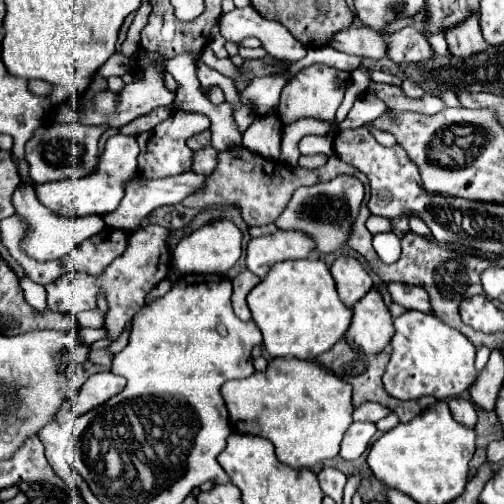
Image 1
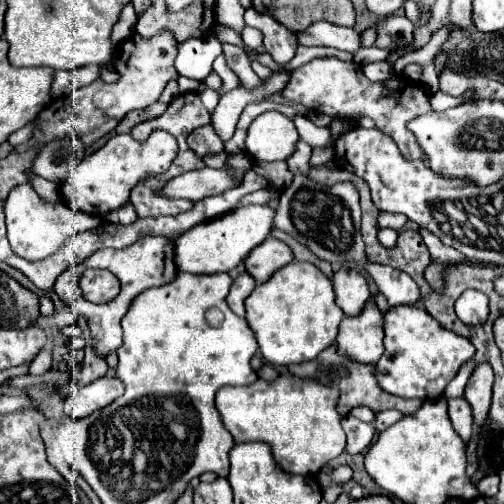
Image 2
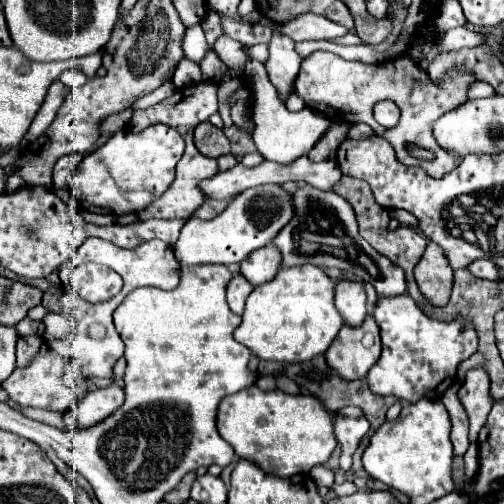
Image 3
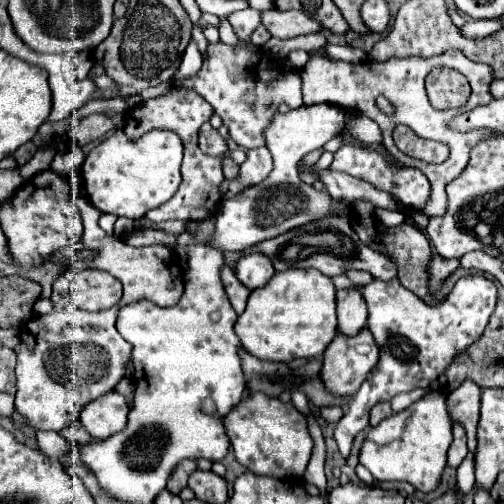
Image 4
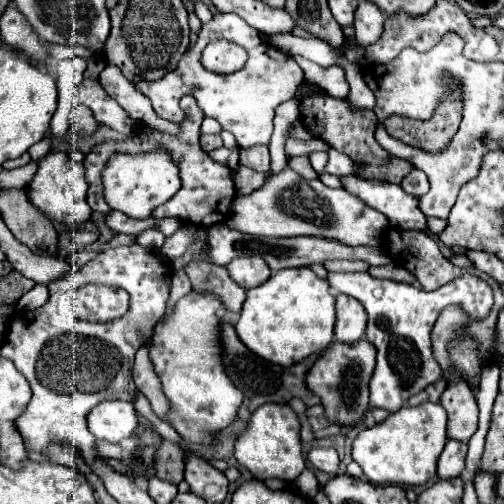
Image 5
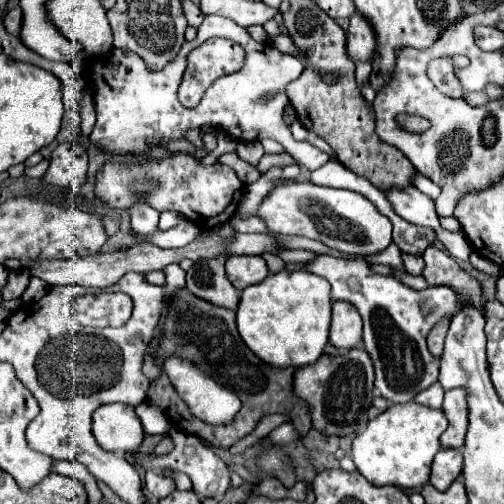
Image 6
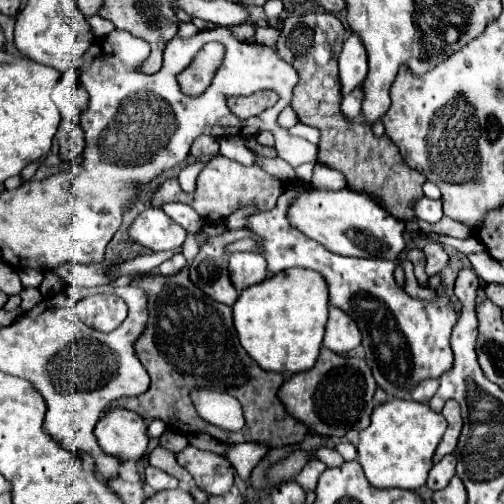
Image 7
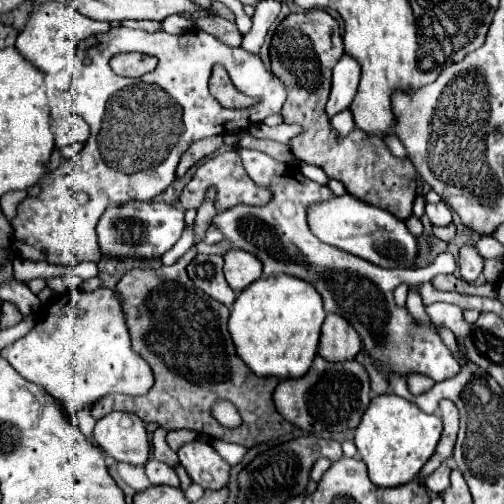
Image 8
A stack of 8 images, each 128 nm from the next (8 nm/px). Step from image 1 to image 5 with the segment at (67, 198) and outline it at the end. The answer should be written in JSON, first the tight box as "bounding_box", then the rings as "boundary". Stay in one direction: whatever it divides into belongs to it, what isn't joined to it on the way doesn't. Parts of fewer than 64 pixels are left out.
{"bounding_box":[104,152,180,220],"boundary":[[[150,152],[140,156],[128,156],[128,154],[114,154],[108,160],[108,166],[104,170],[104,196],[110,208],[124,212],[130,218],[144,220],[152,214],[152,210],[160,204],[164,204],[170,196],[176,194],[180,188],[180,176],[178,168],[164,152]]]}

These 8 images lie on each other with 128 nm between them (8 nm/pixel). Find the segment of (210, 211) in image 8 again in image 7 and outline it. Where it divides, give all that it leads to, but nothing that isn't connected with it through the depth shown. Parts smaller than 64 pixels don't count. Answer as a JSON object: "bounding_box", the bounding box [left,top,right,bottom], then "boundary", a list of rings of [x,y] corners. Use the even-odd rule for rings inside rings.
{"bounding_box":[110,266,308,448],"boundary":[[[188,266],[172,276],[154,272],[134,276],[132,286],[142,288],[148,298],[148,322],[140,338],[134,342],[134,352],[138,360],[144,362],[152,384],[144,394],[136,398],[120,398],[112,402],[110,408],[118,406],[134,410],[144,420],[158,418],[174,432],[206,432],[226,444],[256,442],[278,448],[302,442],[308,428],[298,424],[298,420],[294,420],[276,398],[278,388],[284,382],[282,374],[258,368],[238,342],[238,334],[232,326],[232,308],[212,300],[194,286],[188,278]],[[204,386],[232,394],[240,400],[246,420],[240,432],[226,432],[218,426],[206,424],[206,420],[198,416],[190,400],[190,392]]]}

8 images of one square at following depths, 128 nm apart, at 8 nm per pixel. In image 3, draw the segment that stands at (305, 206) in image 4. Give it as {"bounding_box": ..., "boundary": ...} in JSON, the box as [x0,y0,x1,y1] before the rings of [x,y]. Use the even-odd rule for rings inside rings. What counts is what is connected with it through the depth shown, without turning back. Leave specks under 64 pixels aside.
{"bounding_box":[174,58,332,266],"boundary":[[[248,58],[246,62],[246,76],[254,94],[254,110],[252,110],[252,118],[254,118],[254,134],[252,140],[258,148],[258,152],[266,158],[266,160],[274,160],[274,162],[282,162],[288,164],[294,158],[306,156],[316,142],[328,132],[328,128],[332,126],[332,120],[328,120],[322,112],[316,112],[314,108],[302,108],[300,112],[290,112],[284,102],[280,102],[276,88],[272,88],[272,82],[268,80],[266,72],[264,72],[264,64],[258,60]],[[266,184],[248,188],[238,194],[228,208],[214,220],[190,218],[174,244],[174,254],[180,266],[194,264],[236,264],[242,262],[252,250],[268,246],[276,234],[294,218],[294,200],[280,184]]]}

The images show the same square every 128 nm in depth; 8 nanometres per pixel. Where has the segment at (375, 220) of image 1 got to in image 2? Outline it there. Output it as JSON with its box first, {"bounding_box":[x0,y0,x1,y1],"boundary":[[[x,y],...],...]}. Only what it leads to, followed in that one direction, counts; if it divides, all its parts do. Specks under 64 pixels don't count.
{"bounding_box":[380,212,408,230],"boundary":[[[382,212],[380,214],[380,228],[402,230],[406,222],[408,222],[408,218],[404,214],[388,214],[388,212]]]}

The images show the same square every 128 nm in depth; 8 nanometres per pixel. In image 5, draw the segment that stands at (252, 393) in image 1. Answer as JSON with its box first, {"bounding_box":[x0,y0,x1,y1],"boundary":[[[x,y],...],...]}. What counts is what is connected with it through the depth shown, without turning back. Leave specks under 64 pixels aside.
{"bounding_box":[234,404,306,482],"boundary":[[[286,404],[260,406],[252,414],[246,430],[238,436],[234,456],[244,468],[250,470],[250,474],[256,480],[266,480],[266,478],[280,478],[284,482],[296,480],[300,472],[306,468],[306,460],[300,444],[300,422],[294,410]]]}

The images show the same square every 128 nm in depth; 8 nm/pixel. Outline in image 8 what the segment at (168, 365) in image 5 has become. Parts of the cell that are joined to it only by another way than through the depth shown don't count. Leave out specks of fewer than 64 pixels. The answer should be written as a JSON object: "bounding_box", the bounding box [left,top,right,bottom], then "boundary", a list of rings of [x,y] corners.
{"bounding_box":[212,402,240,428],"boundary":[[[218,402],[212,408],[212,414],[216,414],[216,420],[228,428],[236,428],[240,424],[240,414],[230,402]]]}

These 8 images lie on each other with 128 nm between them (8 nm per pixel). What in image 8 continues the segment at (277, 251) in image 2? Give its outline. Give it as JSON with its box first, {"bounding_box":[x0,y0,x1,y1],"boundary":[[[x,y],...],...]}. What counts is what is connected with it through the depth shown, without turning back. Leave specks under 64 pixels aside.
{"bounding_box":[224,248,262,292],"boundary":[[[232,248],[224,254],[224,276],[234,292],[242,292],[262,276],[262,264],[250,252]]]}

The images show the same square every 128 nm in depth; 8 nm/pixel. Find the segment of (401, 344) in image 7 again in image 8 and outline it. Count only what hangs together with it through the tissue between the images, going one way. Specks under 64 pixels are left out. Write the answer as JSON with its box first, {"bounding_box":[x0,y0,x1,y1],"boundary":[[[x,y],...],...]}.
{"bounding_box":[212,147,460,382],"boundary":[[[241,147],[237,152],[250,178],[258,186],[268,188],[272,192],[272,198],[268,204],[260,208],[250,204],[238,204],[228,210],[222,210],[212,218],[212,226],[216,226],[234,248],[258,256],[264,264],[264,276],[288,274],[312,284],[324,300],[324,310],[346,318],[364,340],[364,348],[372,354],[374,360],[380,362],[380,366],[386,372],[396,372],[396,370],[392,370],[388,362],[376,354],[380,354],[380,350],[386,344],[390,344],[394,332],[404,332],[404,334],[414,334],[414,344],[420,344],[420,362],[418,362],[418,370],[414,372],[426,374],[434,382],[442,382],[456,376],[460,372],[460,364],[444,346],[436,330],[416,326],[408,310],[398,308],[392,298],[392,292],[398,284],[420,285],[430,282],[437,274],[453,274],[457,269],[453,255],[449,252],[441,253],[426,267],[388,270],[364,258],[342,252],[340,248],[334,248],[322,240],[316,240],[316,236],[308,228],[308,208],[322,200],[334,198],[334,192],[328,186],[322,186],[306,178],[296,166],[276,162],[268,154]]]}

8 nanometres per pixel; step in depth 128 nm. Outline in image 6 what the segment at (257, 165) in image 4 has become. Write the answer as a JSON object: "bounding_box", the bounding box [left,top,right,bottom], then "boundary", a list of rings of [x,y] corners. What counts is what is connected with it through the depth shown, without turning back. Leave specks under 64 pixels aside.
{"bounding_box":[236,142,264,166],"boundary":[[[238,142],[236,154],[238,154],[242,160],[246,160],[248,164],[256,166],[258,160],[262,158],[262,154],[264,154],[264,148],[262,148],[260,142]]]}

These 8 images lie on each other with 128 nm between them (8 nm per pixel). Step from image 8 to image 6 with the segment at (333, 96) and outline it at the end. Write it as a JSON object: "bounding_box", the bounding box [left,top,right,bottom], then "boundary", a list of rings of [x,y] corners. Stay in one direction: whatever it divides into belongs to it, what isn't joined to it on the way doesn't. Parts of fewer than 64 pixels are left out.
{"bounding_box":[346,14,376,64],"boundary":[[[354,14],[350,18],[350,28],[346,36],[346,52],[348,58],[358,64],[358,62],[370,62],[376,50],[376,38],[370,28],[370,24],[360,18],[360,14]]]}

